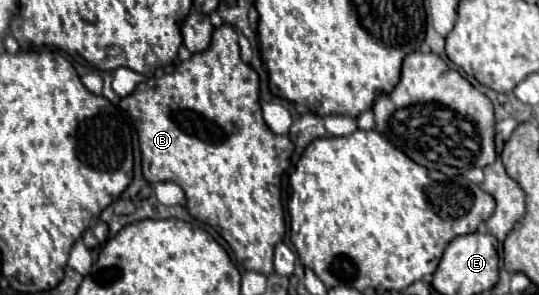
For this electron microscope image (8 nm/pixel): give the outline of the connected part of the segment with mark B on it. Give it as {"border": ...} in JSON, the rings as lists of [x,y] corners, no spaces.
{"border":[[[224,24],[220,28],[214,30],[212,34],[212,44],[208,50],[204,52],[198,52],[198,54],[192,54],[190,60],[186,62],[180,62],[176,66],[176,70],[172,74],[164,74],[160,78],[152,76],[152,78],[146,78],[138,88],[136,92],[132,92],[130,96],[122,98],[120,100],[120,108],[124,112],[128,112],[136,124],[136,132],[138,132],[138,142],[140,142],[140,150],[142,150],[142,174],[148,182],[162,182],[162,180],[170,180],[170,182],[176,182],[178,186],[182,186],[182,190],[186,192],[186,206],[188,206],[188,212],[212,226],[226,242],[228,246],[232,248],[234,256],[236,256],[236,262],[238,266],[242,266],[244,270],[254,270],[254,272],[260,272],[264,276],[272,274],[274,272],[274,264],[272,264],[272,256],[274,256],[274,246],[278,242],[282,242],[284,238],[284,230],[286,230],[286,224],[284,224],[284,210],[282,210],[282,202],[280,202],[280,176],[282,172],[290,166],[290,156],[292,156],[292,150],[294,150],[294,144],[290,142],[288,136],[278,136],[274,134],[264,118],[262,118],[262,110],[260,110],[260,104],[258,104],[258,74],[240,60],[240,46],[238,46],[238,34],[236,30],[230,26],[230,24]]]}

